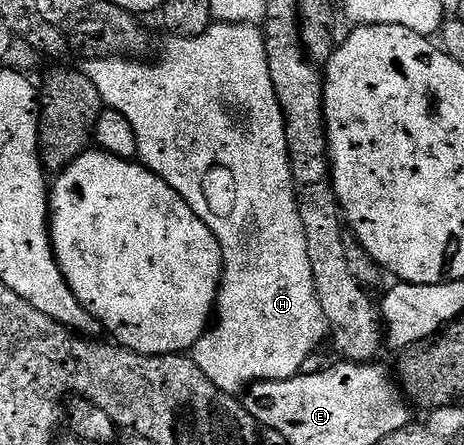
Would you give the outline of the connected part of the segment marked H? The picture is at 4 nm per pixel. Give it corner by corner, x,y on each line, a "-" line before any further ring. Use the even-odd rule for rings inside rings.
216,22
209,25
209,29
203,33
202,36
196,36
190,40
178,40
176,38
168,41
170,44
166,46
165,53
158,58
154,64
144,64
146,61
141,58
103,58
102,60
91,60
87,64
87,74
95,82
95,86
101,95
101,102
105,108
115,110
119,114
123,114
123,118
127,118
127,122
131,122
131,126
135,130
135,142
137,143
137,156
140,163
144,164
146,168
150,168
155,175
163,178
167,182
167,186
171,186
182,196
187,202
187,206
191,206
191,210
195,210
195,214
199,214
199,218
203,218
203,222
207,222
207,226
215,234
215,238
219,238
219,246
223,250
223,274
221,275
221,288
217,291
217,306
215,309
215,323
206,331
202,336
200,342
196,344
191,350
191,358
199,366
199,370
203,370
203,374
207,374
207,378
211,378
211,382
215,382
215,386
221,392
232,392
234,394
240,393
246,386
252,386
263,380
290,380
293,376
298,375
302,371
301,368
309,360
309,355
320,346
321,343
326,343
327,333
329,332
329,324
325,320
323,314
323,306
319,306
319,298
315,290
315,278
311,274
311,258
307,258
307,238
303,230
303,222
299,218
299,210
297,209
297,191
293,189
293,175
291,174
291,166
289,165
289,151
287,150
287,134
285,133
285,119
281,113
281,107
277,101
275,94
275,86
271,86
271,74
267,70
267,54
265,53
265,38
260,27
251,24
218,24
-
236,100
245,100
241,104
241,108
245,111
245,124
249,127
249,132
245,128
240,128
237,125
237,120
233,117
233,112
229,107
232,106

